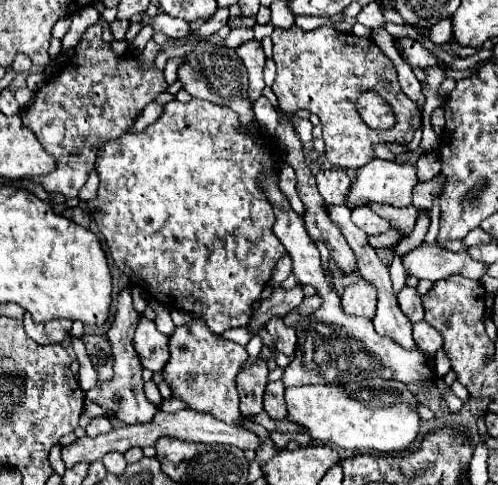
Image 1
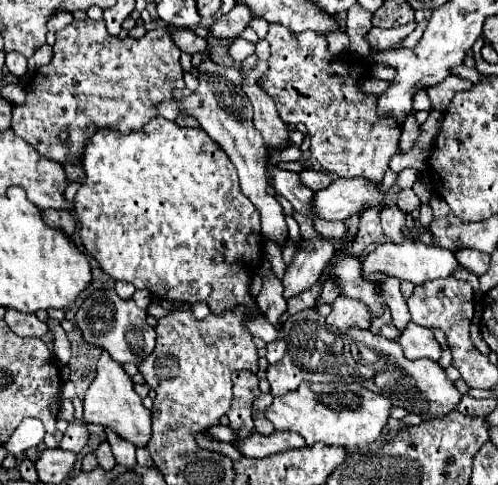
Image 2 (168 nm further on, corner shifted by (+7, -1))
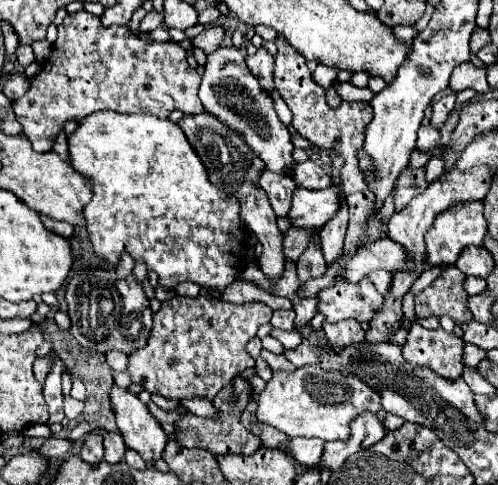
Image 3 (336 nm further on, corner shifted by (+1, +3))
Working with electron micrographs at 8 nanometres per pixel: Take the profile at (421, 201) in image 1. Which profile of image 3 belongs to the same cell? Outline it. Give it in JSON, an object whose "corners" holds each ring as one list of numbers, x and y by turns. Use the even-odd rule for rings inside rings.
{"corners":[[403,169,393,193,395,211,401,211,415,195,423,193,425,189,427,189,425,169]]}

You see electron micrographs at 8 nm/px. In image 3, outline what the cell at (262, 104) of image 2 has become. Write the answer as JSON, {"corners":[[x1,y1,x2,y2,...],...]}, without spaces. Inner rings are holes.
{"corners":[[259,47,253,57,247,57,247,65,249,65,251,73,255,73,255,77,259,77,259,83,267,91,271,91,273,89,273,57,263,47]]}

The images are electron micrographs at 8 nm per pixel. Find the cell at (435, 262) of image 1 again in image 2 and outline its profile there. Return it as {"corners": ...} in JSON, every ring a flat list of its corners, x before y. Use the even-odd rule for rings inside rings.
{"corners":[[391,241,381,243,373,251,369,251,369,255,363,261,363,275,369,275,369,273,385,273,389,277,411,281,415,285,421,285,425,281,439,279,439,277,441,279,447,279,457,269,459,269,459,263,457,263,453,251,443,249,443,247,427,247,427,245,419,243,419,241,405,241,401,245,391,243]]}

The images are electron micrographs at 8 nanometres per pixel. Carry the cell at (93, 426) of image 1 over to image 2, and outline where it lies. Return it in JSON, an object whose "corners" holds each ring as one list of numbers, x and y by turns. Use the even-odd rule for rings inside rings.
{"corners":[[69,423,69,429,63,435,63,441,59,443,59,447,69,449,69,451,81,451,87,443,89,443,89,429,87,423]]}

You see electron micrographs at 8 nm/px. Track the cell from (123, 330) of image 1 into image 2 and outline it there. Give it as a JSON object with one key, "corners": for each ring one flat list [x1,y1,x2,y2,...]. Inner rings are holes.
{"corners":[[101,351,97,375,83,397,83,421,109,427,137,447,145,447,151,437,151,411,143,407,143,399,133,391,133,381,123,371,123,365,113,361,105,351]]}

